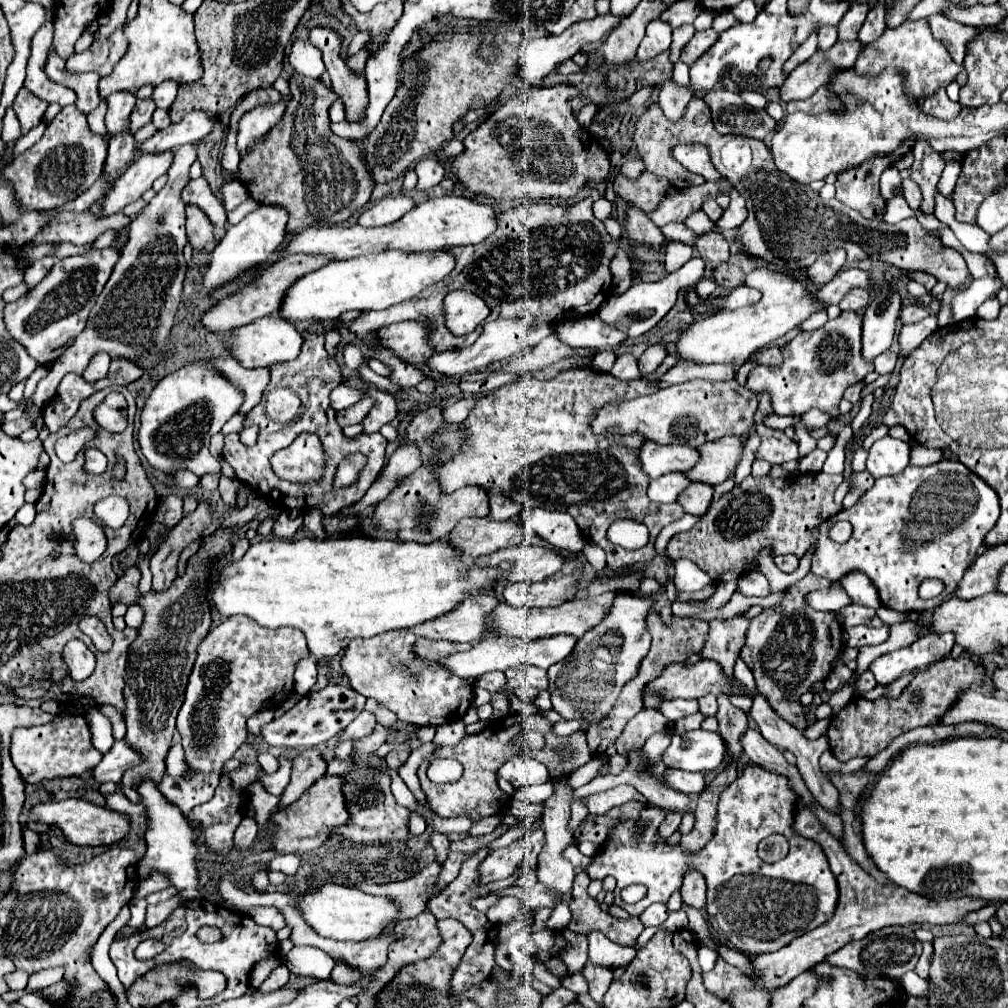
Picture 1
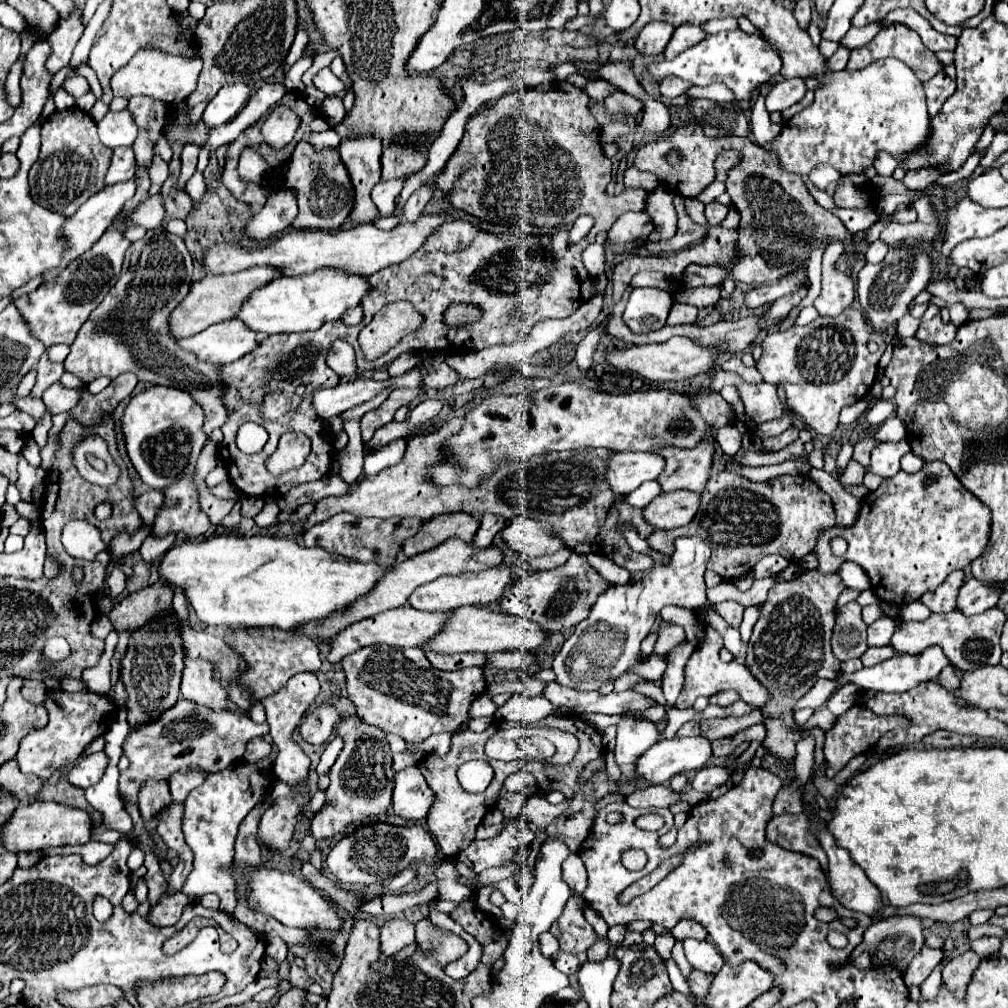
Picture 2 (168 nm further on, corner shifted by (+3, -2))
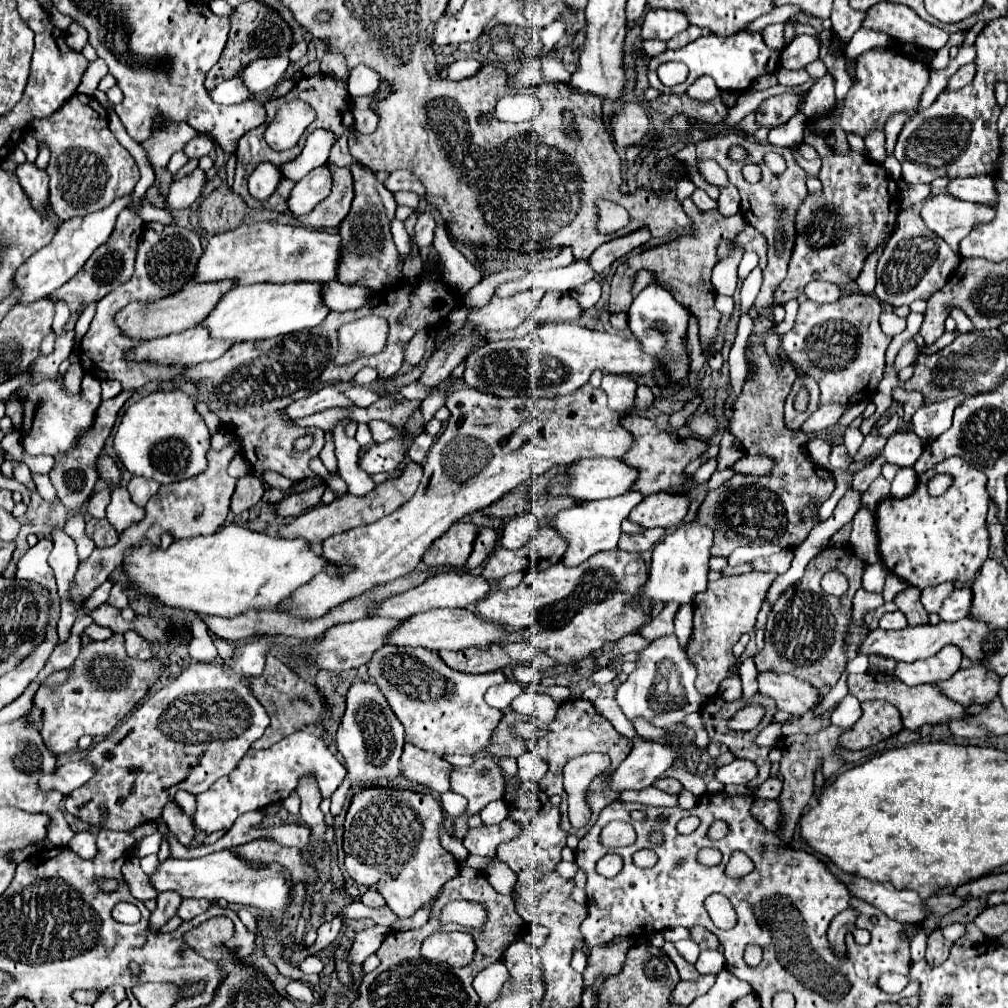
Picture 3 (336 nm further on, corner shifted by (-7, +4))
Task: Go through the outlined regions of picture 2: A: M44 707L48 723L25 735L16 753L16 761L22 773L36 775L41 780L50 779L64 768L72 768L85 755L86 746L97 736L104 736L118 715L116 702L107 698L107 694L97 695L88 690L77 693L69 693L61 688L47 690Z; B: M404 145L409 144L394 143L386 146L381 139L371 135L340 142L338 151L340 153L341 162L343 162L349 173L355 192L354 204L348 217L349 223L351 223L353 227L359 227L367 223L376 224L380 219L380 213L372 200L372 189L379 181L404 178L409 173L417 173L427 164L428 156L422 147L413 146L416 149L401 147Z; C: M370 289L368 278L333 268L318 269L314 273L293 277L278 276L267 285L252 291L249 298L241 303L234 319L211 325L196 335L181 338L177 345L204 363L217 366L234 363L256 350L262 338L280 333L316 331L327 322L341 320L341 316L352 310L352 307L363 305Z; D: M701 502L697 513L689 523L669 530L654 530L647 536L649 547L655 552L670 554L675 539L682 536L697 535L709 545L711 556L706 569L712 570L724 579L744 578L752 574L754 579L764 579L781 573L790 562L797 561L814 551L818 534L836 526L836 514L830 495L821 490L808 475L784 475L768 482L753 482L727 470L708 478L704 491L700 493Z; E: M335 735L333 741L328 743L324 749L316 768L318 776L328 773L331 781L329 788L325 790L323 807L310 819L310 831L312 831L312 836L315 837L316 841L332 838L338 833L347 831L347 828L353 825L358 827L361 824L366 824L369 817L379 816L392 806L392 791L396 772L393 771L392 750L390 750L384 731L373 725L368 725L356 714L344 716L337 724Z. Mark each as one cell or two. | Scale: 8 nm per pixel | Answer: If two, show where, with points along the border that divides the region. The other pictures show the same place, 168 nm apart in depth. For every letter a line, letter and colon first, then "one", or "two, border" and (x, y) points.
A: one
B: two, border (385, 145), (381, 151), (380, 158), (381, 180)
C: two, border (235, 318), (239, 319), (261, 338)
D: two, border (789, 562), (780, 554), (766, 554), (752, 567), (751, 572)
E: two, border (335, 736), (339, 737), (343, 744), (328, 773)

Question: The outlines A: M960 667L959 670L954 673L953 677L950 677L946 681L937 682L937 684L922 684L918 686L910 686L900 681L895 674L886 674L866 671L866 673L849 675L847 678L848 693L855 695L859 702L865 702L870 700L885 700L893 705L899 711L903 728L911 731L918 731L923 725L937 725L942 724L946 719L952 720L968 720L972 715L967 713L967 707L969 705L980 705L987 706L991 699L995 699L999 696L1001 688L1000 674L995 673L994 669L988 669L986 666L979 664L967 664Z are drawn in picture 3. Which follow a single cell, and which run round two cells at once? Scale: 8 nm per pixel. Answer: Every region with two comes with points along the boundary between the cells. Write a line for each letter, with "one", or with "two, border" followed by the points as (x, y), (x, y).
A: two, border (936, 684), (947, 697), (952, 698), (965, 707)

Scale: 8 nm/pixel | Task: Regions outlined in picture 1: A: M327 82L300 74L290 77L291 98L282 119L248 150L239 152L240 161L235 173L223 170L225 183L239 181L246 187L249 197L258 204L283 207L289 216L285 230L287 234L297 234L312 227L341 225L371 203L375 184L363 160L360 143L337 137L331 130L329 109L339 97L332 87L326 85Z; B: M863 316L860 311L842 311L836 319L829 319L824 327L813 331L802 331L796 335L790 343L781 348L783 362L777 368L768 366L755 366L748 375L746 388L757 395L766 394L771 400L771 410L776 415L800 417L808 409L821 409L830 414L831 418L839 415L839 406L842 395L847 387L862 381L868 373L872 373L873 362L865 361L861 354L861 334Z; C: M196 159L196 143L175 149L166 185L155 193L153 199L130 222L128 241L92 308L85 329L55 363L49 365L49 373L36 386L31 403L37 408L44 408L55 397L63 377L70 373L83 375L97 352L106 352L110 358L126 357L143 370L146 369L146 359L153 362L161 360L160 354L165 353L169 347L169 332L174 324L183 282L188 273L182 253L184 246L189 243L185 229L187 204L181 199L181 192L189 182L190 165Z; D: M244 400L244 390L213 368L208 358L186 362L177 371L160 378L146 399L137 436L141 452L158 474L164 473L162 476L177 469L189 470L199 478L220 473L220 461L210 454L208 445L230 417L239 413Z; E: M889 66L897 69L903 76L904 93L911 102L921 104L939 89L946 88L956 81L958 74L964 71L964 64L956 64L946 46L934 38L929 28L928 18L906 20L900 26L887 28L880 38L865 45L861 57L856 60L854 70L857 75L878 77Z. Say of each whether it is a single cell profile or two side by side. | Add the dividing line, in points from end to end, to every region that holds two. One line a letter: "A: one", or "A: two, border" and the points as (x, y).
A: one
B: one
C: one
D: one
E: one

